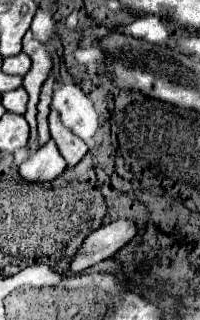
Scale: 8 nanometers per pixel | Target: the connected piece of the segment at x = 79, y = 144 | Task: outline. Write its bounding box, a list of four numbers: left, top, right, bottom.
[50,107,88,167]

